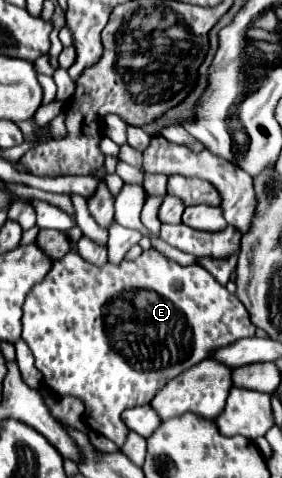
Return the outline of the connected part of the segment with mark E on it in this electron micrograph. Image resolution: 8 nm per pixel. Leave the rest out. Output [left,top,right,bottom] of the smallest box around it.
[21,248,257,448]

